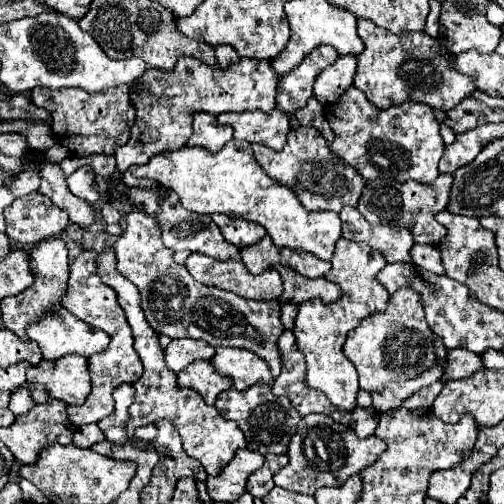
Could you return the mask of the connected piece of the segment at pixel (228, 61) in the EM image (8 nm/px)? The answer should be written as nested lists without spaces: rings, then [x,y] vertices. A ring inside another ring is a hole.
[[[216,45],[214,47],[214,51],[216,51],[216,63],[224,69],[224,67],[230,67],[232,63],[236,63],[240,57],[236,55],[236,51],[232,51],[232,47],[228,47],[228,45]]]

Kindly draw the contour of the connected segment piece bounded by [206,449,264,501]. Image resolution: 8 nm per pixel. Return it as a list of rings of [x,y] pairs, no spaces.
[[[238,449],[234,459],[218,475],[208,475],[206,489],[214,501],[236,501],[246,491],[246,479],[264,463],[260,453]]]

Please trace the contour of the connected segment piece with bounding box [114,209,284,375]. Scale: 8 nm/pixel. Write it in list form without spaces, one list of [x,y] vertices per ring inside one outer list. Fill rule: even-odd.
[[[134,209],[126,217],[126,229],[114,243],[116,249],[116,269],[132,281],[140,295],[142,295],[142,309],[146,313],[146,319],[150,327],[156,333],[164,333],[168,337],[192,337],[192,339],[202,339],[210,343],[212,347],[238,347],[238,349],[248,349],[262,357],[268,365],[272,375],[280,373],[280,355],[276,347],[278,335],[284,331],[284,325],[280,323],[280,307],[282,303],[278,299],[272,301],[250,301],[244,297],[238,297],[236,293],[228,293],[216,287],[206,287],[198,283],[196,279],[190,277],[184,265],[176,263],[172,257],[172,251],[168,251],[160,239],[160,229],[156,225],[156,219],[144,215],[142,211]]]

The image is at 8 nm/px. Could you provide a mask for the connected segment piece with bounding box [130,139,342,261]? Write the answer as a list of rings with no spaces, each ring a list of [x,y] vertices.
[[[232,139],[220,151],[210,153],[204,147],[182,145],[172,151],[154,155],[146,165],[132,165],[134,177],[148,177],[180,195],[182,205],[196,213],[224,213],[228,217],[246,219],[262,225],[276,247],[304,249],[316,257],[330,261],[336,241],[342,237],[340,217],[336,213],[308,213],[294,191],[270,179],[254,161],[248,141]]]

